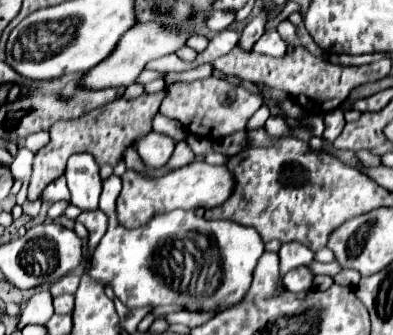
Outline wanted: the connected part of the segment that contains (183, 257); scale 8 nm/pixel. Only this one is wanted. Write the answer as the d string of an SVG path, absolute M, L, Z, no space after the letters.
M118 176L104 180L100 210L108 214L108 230L94 250L90 266L94 280L104 286L110 284L128 308L180 304L192 310L210 310L216 306L232 306L246 296L254 266L264 252L264 242L254 228L174 210L154 216L138 230L128 230L118 224L116 217L116 199L121 188Z

